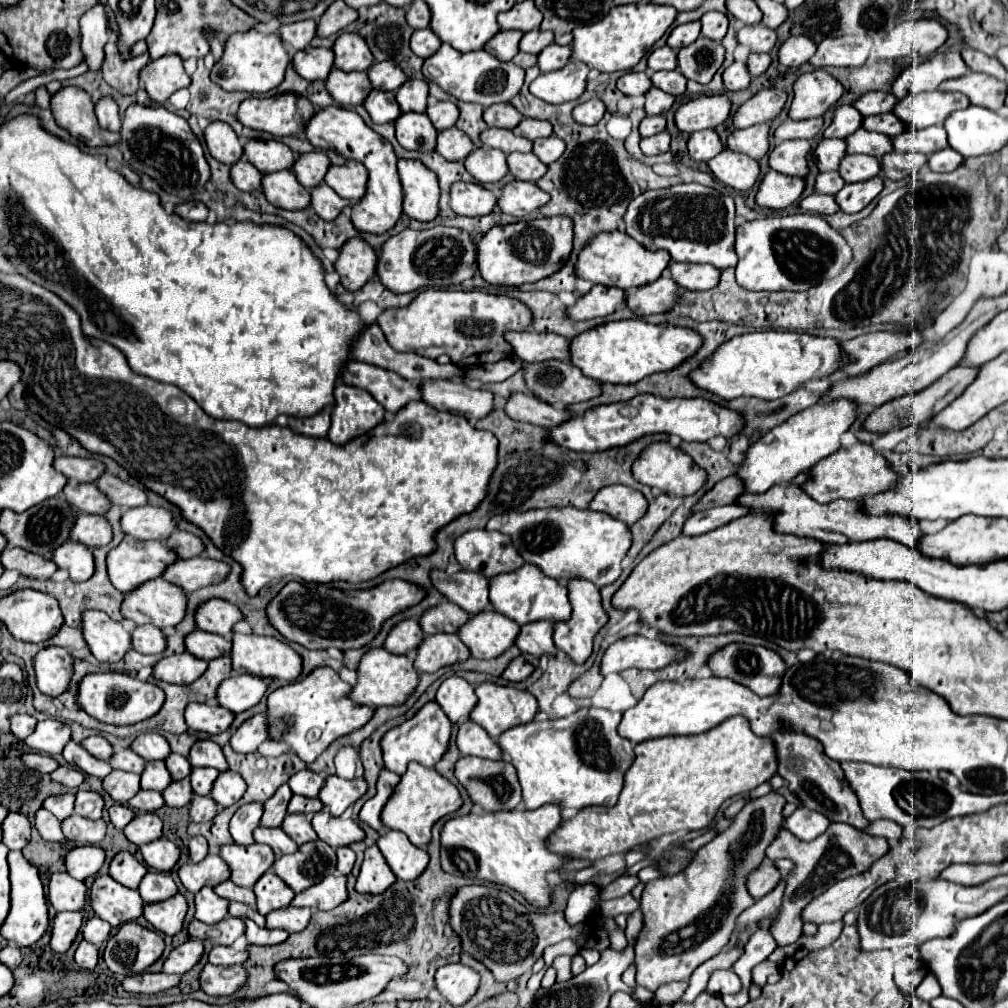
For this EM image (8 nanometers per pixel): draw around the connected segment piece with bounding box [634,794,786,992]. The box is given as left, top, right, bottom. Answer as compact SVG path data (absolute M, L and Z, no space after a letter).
M780 794L750 800L736 814L732 826L704 844L682 872L644 886L640 900L644 928L634 946L638 986L656 992L668 982L688 980L700 964L728 944L736 918L756 902L746 888L746 880L764 862L766 848L782 826L784 804L786 800Z

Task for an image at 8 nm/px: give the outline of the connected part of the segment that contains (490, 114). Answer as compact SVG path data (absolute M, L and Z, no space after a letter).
M492 104L492 108L484 110L484 122L488 126L496 126L496 128L516 128L520 124L524 116L520 112L516 112L516 108L512 104Z

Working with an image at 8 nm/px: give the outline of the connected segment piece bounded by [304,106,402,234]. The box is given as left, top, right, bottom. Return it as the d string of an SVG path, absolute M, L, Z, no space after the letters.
M328 106L318 110L304 128L306 140L318 148L318 150L334 150L346 160L358 160L368 168L368 192L364 194L364 200L356 202L352 206L352 224L358 232L368 234L384 234L392 230L402 214L402 184L398 180L398 168L396 168L396 154L392 150L392 144L384 140L380 134L376 134L366 122L354 112L346 110L342 106Z

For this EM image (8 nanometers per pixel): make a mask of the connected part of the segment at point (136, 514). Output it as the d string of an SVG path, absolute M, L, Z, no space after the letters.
M156 506L130 508L122 516L122 530L138 540L158 540L166 542L172 532L176 532L178 520L172 510Z

